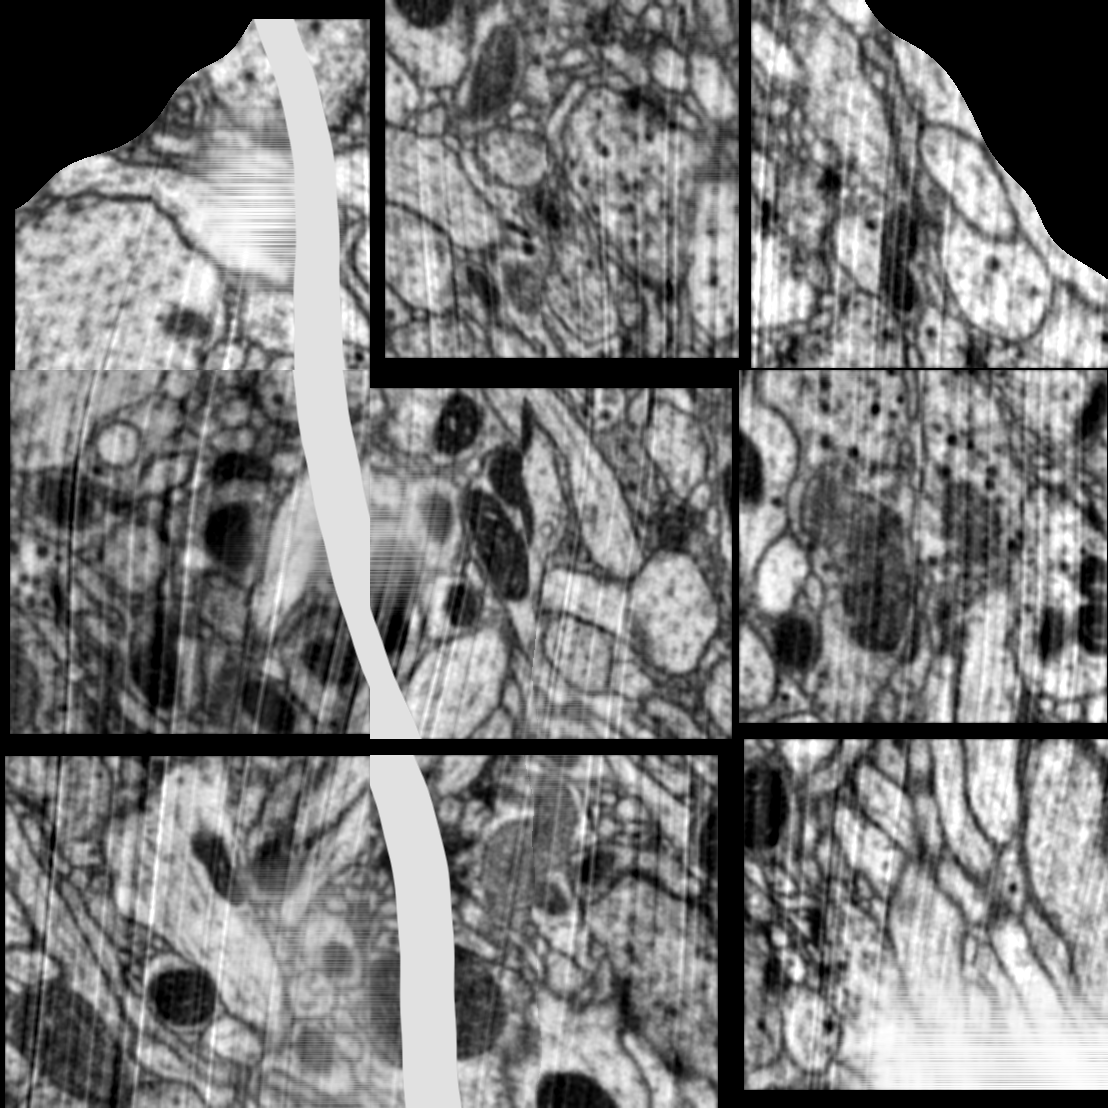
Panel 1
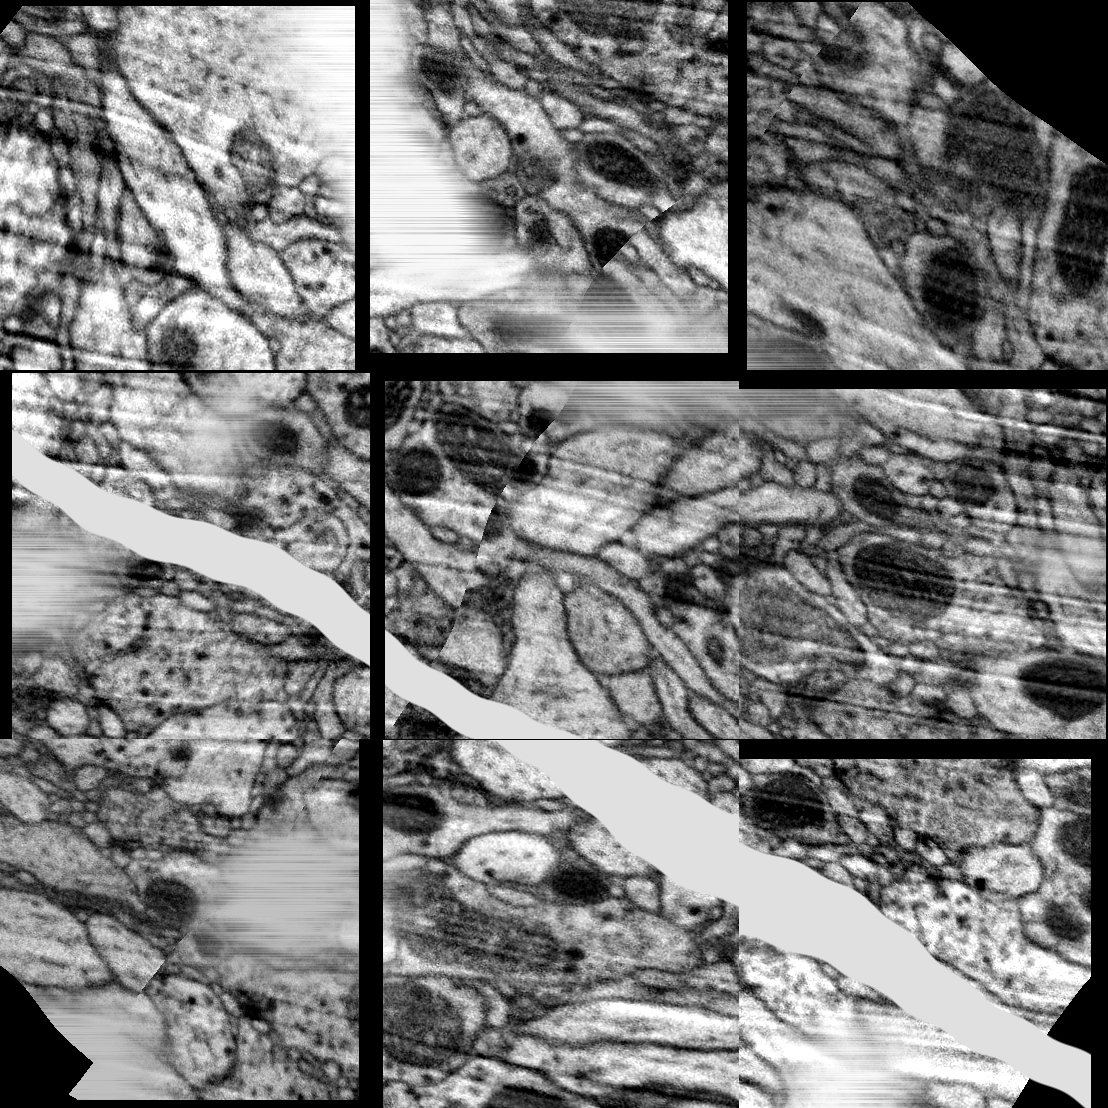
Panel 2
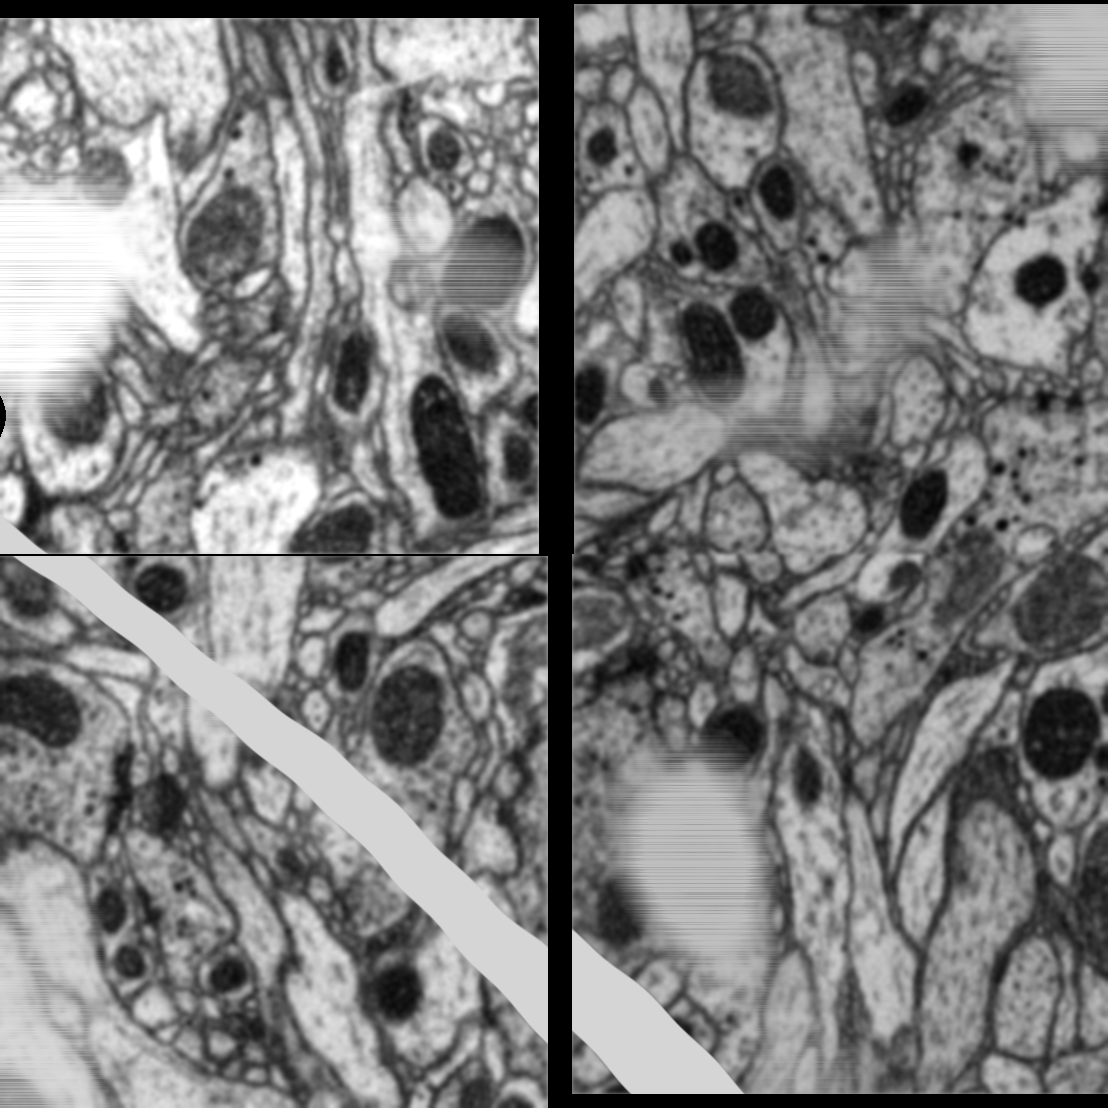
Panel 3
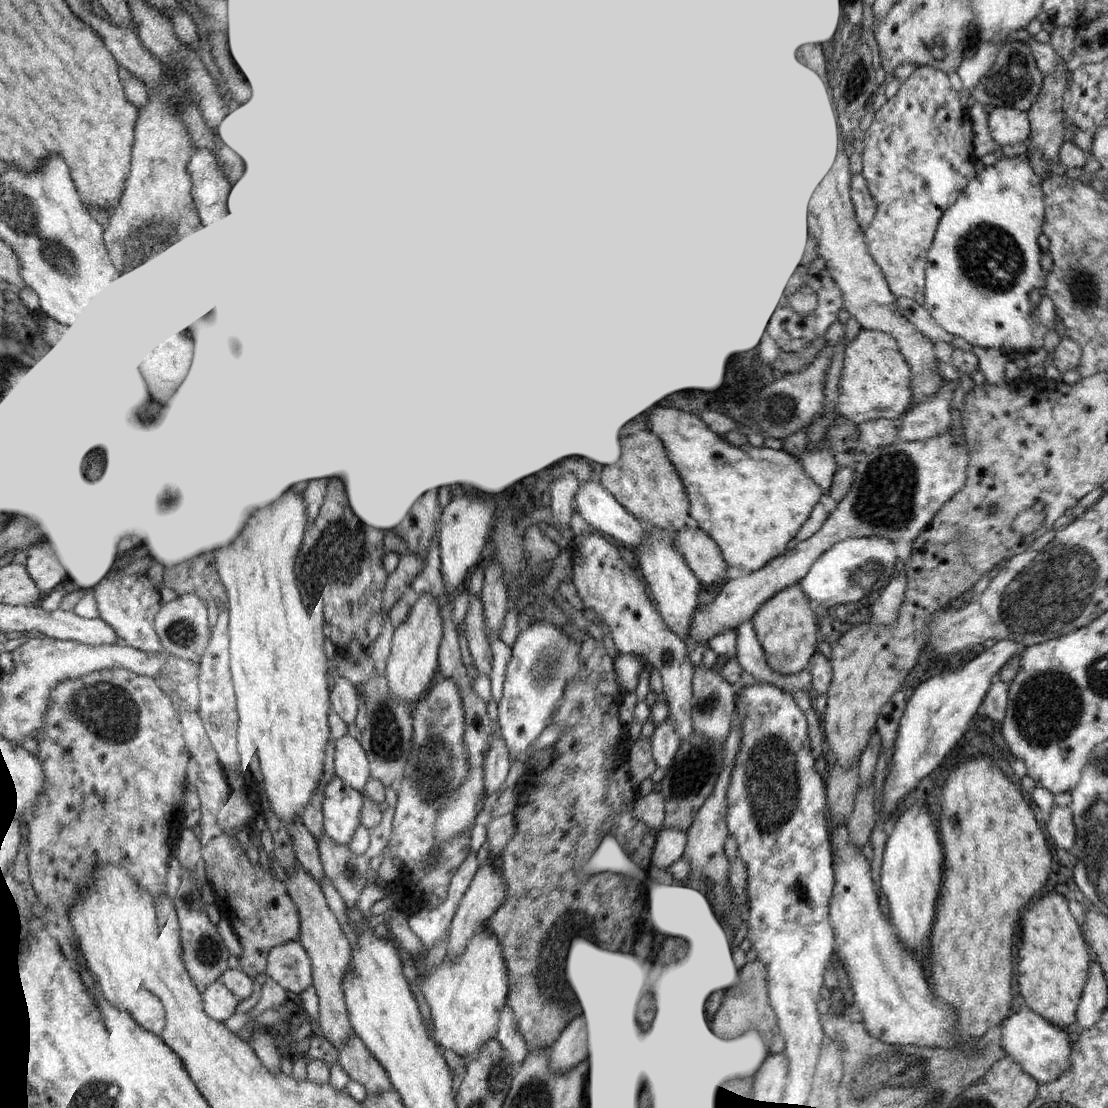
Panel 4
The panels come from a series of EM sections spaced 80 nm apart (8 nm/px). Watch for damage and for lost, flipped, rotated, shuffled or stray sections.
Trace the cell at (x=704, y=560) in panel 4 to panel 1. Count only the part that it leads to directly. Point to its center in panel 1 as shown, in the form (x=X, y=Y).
(x=630, y=679)

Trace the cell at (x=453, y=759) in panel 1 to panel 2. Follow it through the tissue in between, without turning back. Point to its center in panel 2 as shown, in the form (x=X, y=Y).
(x=660, y=534)

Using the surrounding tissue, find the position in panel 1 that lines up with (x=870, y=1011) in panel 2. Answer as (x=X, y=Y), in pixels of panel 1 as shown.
(x=901, y=933)

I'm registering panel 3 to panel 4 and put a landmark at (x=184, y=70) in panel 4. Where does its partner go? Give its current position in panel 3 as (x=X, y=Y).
(x=282, y=46)

